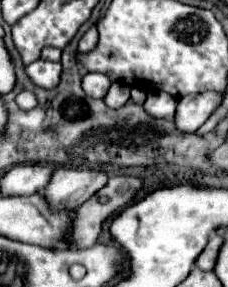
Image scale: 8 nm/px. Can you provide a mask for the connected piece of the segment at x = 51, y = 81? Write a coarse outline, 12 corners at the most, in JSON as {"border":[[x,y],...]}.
{"border":[[37,60],[27,66],[27,76],[41,88],[55,88],[61,64]]}

